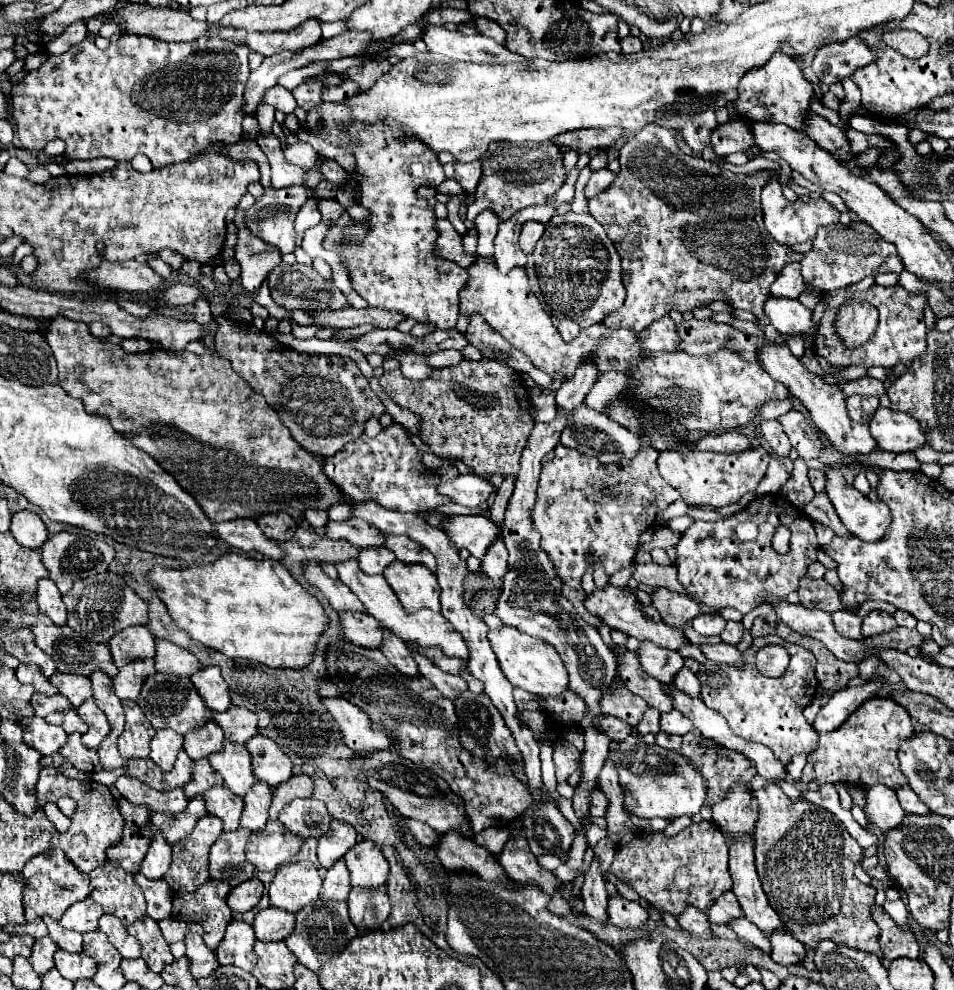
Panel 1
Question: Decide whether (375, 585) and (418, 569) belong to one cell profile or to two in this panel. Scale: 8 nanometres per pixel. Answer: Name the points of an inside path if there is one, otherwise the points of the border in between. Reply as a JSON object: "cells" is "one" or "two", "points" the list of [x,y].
{"cells":"two","points":[[383,575],[407,613],[413,614],[423,609],[430,609],[431,611],[441,613]]}

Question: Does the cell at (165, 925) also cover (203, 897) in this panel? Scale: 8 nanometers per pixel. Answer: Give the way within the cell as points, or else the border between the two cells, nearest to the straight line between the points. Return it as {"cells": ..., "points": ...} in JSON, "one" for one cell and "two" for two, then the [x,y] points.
{"cells":"two","points":[[171,917],[175,918],[176,920],[182,920],[182,922],[195,922],[201,924],[203,926],[203,935]]}

